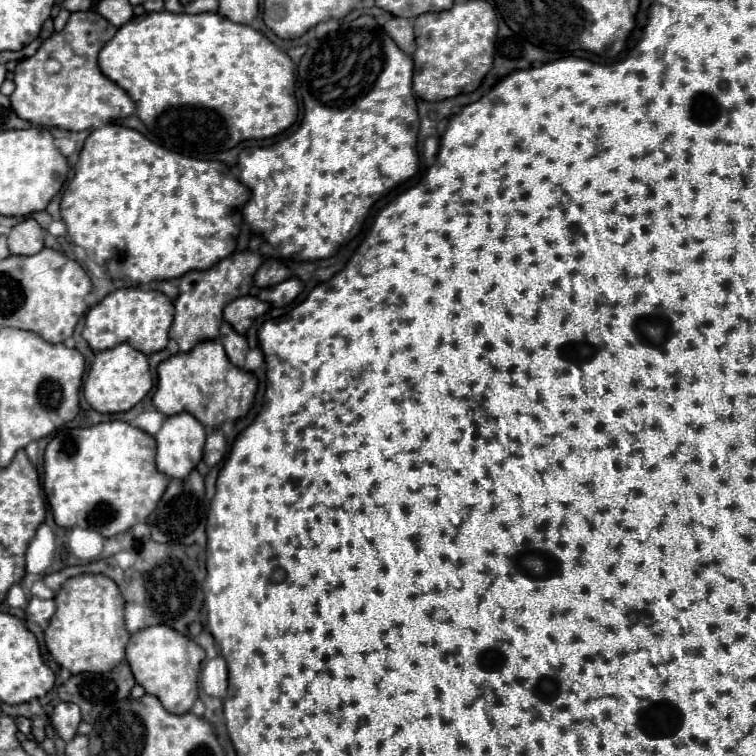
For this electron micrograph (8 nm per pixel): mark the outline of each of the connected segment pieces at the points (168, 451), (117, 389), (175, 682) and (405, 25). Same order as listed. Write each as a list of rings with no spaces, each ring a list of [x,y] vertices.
[[[179,413],[165,419],[155,441],[157,469],[171,479],[187,479],[203,459],[205,429],[193,415]]]
[[[121,343],[113,349],[99,351],[95,355],[95,361],[83,383],[83,397],[99,413],[123,413],[135,407],[151,391],[151,387],[153,377],[147,363],[147,355]]]
[[[167,625],[147,627],[131,635],[127,643],[127,663],[135,675],[135,681],[145,689],[145,693],[155,695],[173,715],[189,713],[197,701],[197,677],[203,659],[205,651],[197,643]]]
[[[393,17],[391,21],[387,21],[383,25],[383,31],[387,33],[387,37],[391,37],[397,47],[407,53],[407,55],[413,55],[415,51],[415,37],[413,37],[413,25],[409,19],[403,19],[403,17]]]

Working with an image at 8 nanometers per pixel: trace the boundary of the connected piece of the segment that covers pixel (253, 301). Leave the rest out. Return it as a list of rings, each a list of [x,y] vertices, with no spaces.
[[[239,297],[235,301],[231,301],[225,309],[223,309],[223,319],[241,335],[245,335],[245,331],[253,325],[253,321],[261,315],[265,315],[265,311],[269,309],[269,305],[265,305],[263,301],[259,301],[257,297]]]

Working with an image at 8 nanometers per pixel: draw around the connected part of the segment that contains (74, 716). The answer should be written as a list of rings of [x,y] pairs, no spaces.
[[[57,703],[51,713],[50,722],[63,741],[71,741],[77,735],[81,711],[73,703]]]

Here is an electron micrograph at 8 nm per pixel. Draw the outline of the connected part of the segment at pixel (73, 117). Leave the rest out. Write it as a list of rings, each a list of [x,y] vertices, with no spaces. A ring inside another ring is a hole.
[[[97,11],[71,13],[61,33],[51,35],[33,57],[21,59],[15,67],[15,91],[11,105],[17,117],[35,127],[59,127],[67,131],[97,129],[107,123],[121,121],[135,113],[131,97],[109,81],[97,67],[97,55],[117,29],[109,25]],[[47,61],[59,63],[59,71],[47,71]]]

